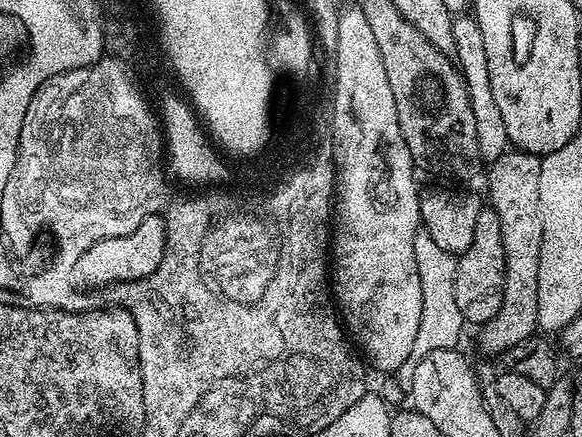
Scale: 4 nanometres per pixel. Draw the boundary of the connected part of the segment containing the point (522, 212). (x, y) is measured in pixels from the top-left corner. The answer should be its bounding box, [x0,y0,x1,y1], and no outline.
[477,149,543,357]

